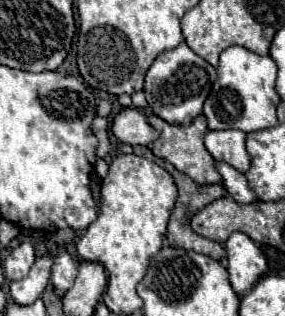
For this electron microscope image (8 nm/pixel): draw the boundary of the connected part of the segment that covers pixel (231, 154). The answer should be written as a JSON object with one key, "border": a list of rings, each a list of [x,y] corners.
{"border":[[[207,131],[205,147],[213,155],[215,161],[225,161],[237,171],[247,171],[251,165],[251,157],[245,149],[245,133],[243,131]]]}

